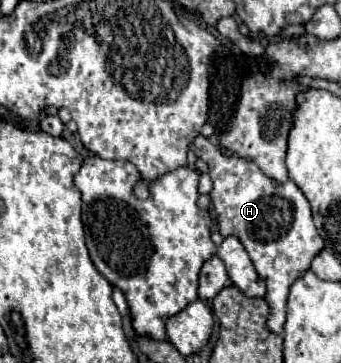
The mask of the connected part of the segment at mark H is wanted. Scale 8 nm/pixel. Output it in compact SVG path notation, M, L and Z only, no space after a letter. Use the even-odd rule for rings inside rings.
M199 135L193 141L193 151L209 165L213 181L213 209L223 237L237 235L245 245L257 273L267 283L265 301L271 307L269 329L281 333L287 315L287 293L295 279L309 271L313 257L323 249L323 239L311 219L311 207L303 191L293 183L279 183L267 177L251 159L225 155L207 137Z

